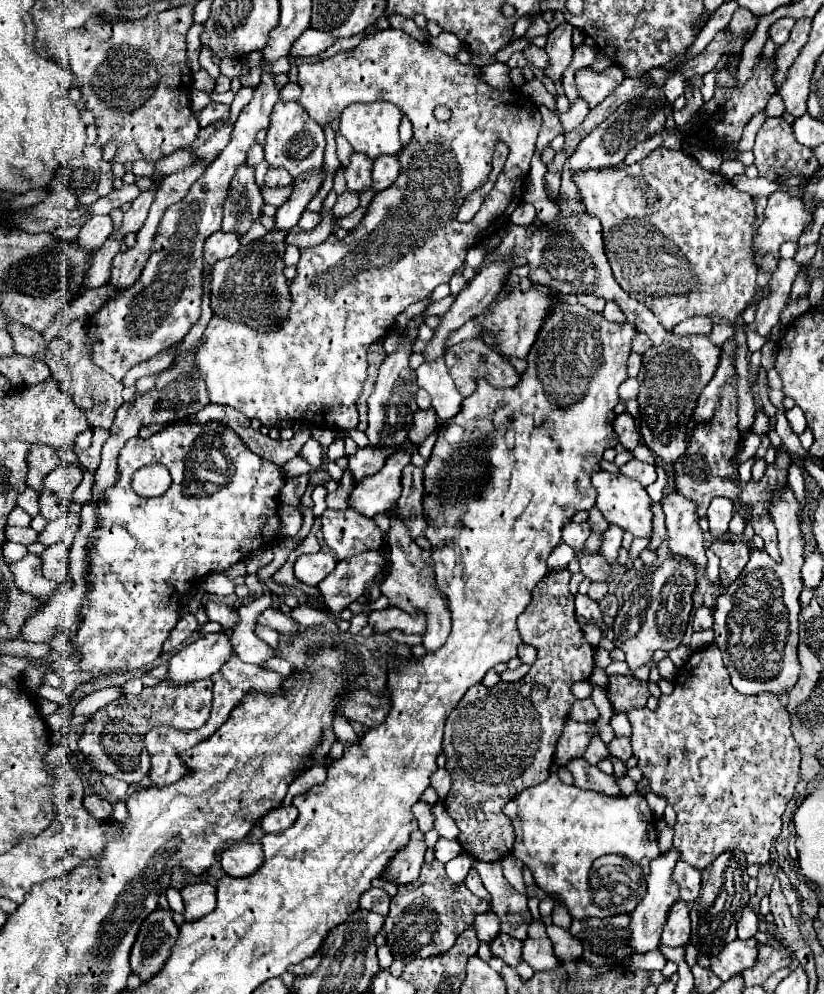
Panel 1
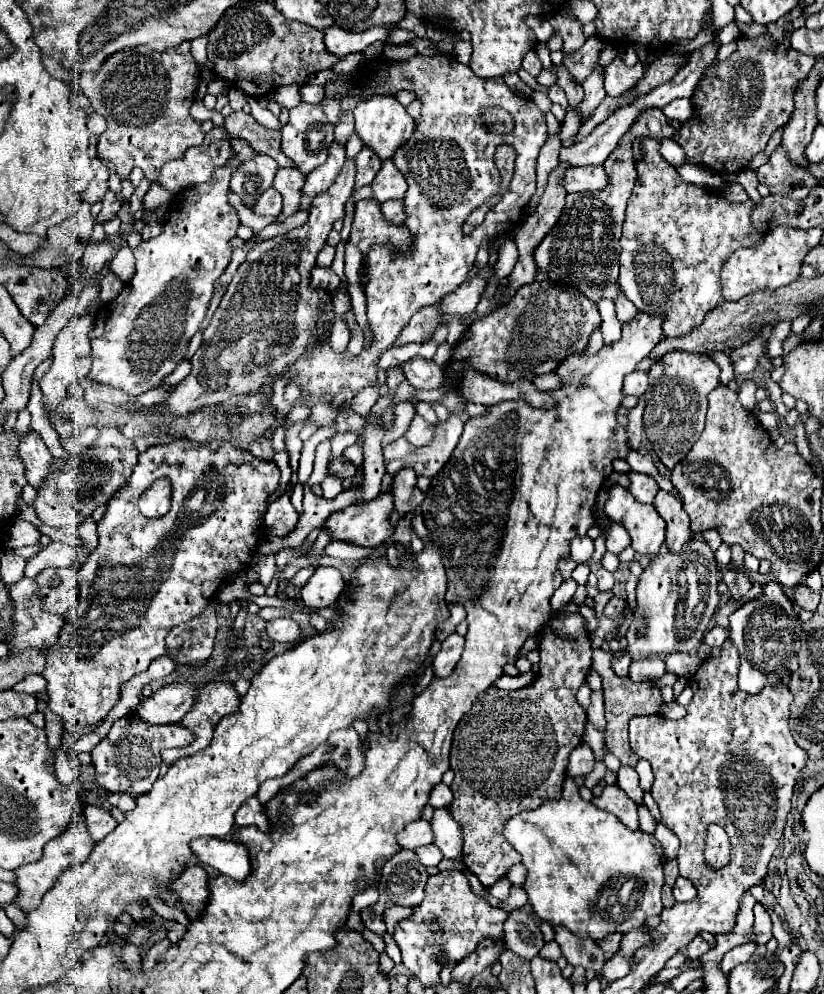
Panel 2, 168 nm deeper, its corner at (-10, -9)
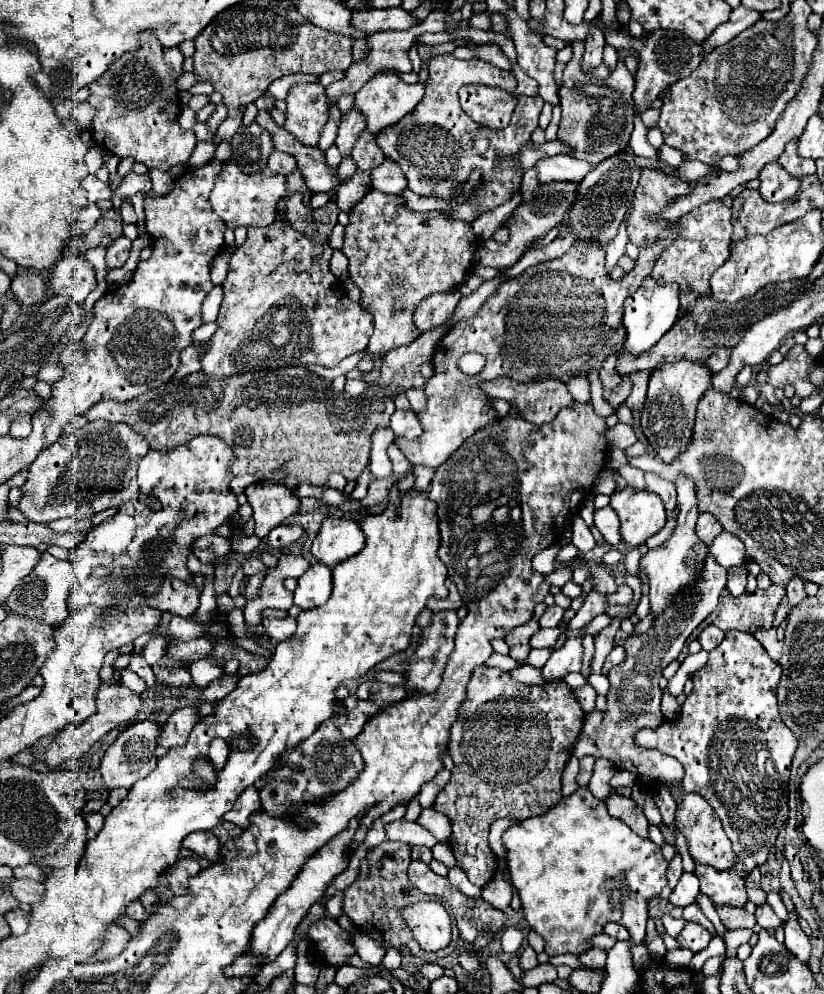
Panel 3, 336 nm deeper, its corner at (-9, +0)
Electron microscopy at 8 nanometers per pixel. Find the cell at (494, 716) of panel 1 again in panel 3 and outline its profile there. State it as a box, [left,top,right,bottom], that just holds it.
[433,666,585,888]

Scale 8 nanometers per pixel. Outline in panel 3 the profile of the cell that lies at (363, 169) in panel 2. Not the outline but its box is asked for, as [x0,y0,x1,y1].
[351,130,383,170]

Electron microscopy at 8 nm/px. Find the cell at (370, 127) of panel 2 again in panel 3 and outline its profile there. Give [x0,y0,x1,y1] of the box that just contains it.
[355,72,425,134]

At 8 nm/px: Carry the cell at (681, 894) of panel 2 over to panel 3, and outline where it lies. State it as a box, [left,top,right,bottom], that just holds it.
[669,872,699,906]

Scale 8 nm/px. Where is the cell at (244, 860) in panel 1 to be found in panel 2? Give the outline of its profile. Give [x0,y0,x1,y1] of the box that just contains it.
[190,837,250,881]

